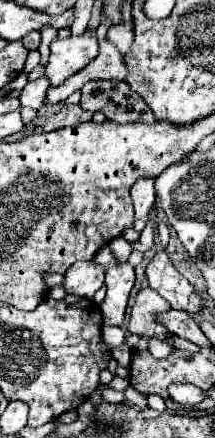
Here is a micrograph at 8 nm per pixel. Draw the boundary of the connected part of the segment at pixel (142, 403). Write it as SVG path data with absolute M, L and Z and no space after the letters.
M129 386L124 391L125 398L127 399L130 405L137 405L141 408L144 408L148 405L146 396L139 393L137 390L133 389L133 387Z

